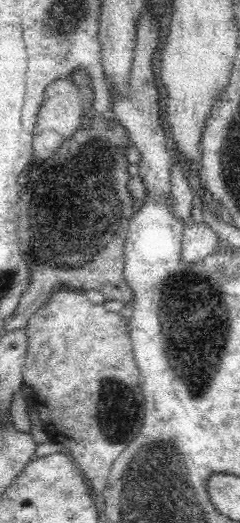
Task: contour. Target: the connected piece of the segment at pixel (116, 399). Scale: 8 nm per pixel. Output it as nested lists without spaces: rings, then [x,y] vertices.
[[[78,290],[51,293],[24,328],[28,336],[28,351],[23,381],[33,389],[34,406],[43,430],[49,441],[66,448],[67,456],[81,469],[92,494],[100,503],[115,460],[138,435],[145,416],[145,397],[129,328],[127,320],[119,312],[108,311],[102,304],[92,304],[85,292]]]

